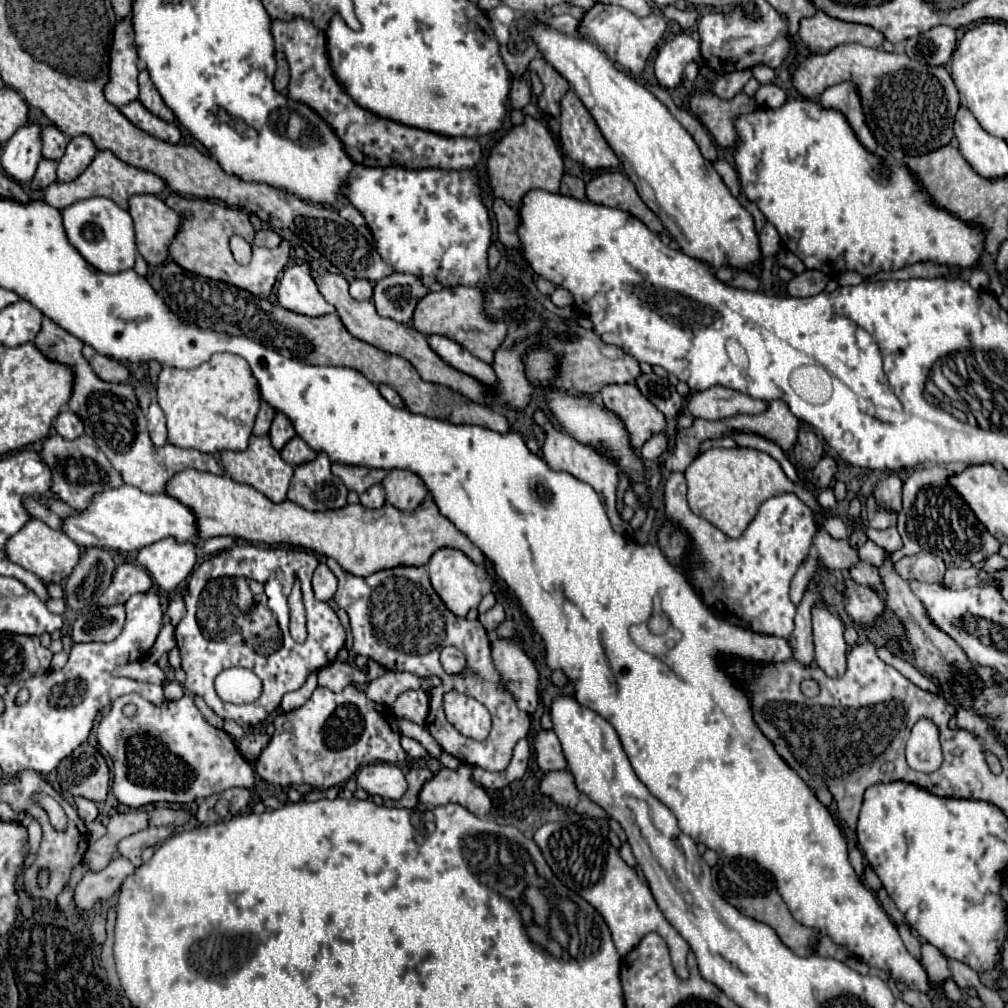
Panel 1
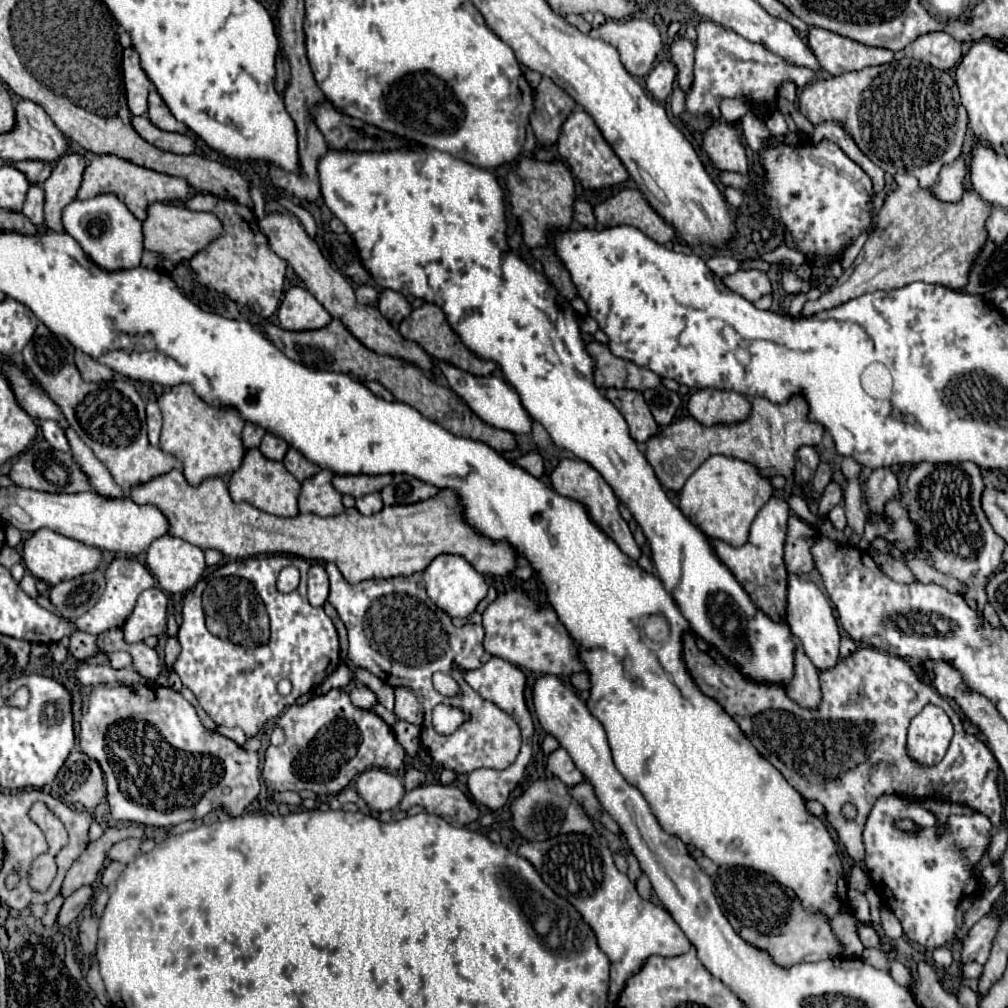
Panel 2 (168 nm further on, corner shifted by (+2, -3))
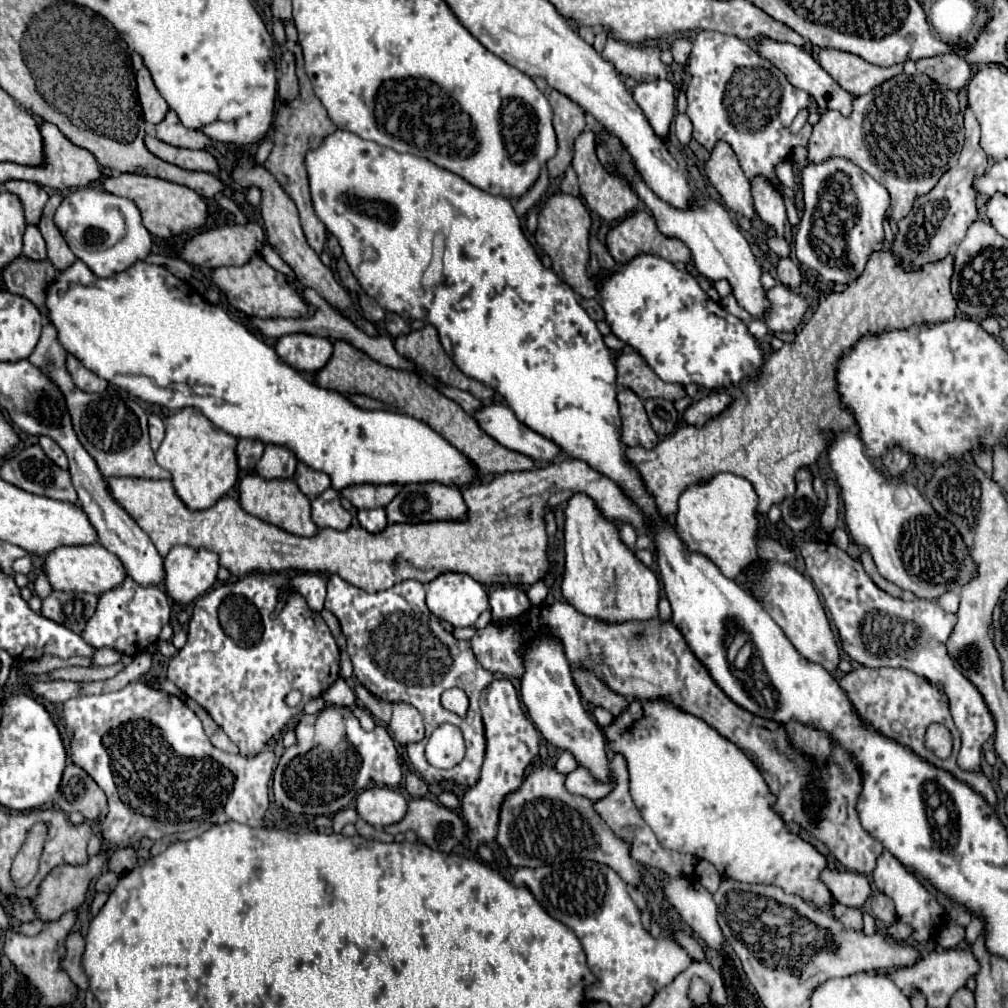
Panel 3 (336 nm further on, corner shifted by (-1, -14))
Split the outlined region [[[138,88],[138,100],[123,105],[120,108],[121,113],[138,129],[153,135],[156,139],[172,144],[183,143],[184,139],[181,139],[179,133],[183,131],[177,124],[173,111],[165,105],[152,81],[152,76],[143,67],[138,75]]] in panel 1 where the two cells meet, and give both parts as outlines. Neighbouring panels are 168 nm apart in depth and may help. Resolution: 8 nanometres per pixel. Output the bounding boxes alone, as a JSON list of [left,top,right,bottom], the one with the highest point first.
[[138,67,177,123],[120,100,184,144]]

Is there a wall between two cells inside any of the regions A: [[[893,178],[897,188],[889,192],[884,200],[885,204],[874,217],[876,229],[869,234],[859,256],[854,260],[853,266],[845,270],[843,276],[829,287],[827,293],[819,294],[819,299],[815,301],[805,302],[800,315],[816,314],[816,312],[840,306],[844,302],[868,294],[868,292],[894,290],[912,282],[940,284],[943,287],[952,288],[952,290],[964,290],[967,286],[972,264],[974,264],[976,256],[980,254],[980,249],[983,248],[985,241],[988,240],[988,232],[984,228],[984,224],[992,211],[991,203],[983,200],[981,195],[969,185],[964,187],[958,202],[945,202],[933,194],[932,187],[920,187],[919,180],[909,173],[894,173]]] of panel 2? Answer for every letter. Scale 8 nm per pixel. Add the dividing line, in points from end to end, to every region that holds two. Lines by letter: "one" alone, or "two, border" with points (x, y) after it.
A: one

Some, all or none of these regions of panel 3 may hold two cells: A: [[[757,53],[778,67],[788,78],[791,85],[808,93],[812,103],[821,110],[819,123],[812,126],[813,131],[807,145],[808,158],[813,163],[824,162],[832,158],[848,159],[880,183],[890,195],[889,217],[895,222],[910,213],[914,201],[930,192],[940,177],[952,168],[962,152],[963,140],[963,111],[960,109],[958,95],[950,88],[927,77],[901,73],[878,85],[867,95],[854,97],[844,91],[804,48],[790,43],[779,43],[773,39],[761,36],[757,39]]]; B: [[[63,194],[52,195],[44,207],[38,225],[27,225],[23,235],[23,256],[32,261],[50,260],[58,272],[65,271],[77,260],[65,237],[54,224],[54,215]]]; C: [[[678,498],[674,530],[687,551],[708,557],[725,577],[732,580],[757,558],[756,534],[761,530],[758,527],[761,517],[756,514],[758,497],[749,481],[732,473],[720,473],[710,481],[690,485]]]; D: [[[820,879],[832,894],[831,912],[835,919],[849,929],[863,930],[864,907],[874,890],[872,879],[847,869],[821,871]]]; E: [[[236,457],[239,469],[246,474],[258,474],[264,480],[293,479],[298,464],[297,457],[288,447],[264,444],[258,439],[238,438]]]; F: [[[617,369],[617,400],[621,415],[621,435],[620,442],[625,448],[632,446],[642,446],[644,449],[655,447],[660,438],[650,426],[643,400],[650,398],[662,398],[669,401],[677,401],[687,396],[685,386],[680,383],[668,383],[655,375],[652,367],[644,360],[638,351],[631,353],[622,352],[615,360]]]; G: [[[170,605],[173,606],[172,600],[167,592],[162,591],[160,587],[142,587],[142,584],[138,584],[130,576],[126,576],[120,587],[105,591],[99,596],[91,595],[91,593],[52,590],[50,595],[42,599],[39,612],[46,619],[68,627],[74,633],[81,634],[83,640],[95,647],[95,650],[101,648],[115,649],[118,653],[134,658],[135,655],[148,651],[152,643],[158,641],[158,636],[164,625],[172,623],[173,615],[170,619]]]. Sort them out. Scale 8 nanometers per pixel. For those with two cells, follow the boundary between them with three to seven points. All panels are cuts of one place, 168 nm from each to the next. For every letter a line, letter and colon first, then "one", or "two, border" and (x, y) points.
A: two, border (855, 97), (852, 109), (848, 115), (844, 115), (837, 110), (826, 109), (821, 111)
B: two, border (37, 225), (45, 243), (47, 257)
C: one
D: two, border (834, 902), (849, 906), (863, 909)
E: two, border (265, 444), (263, 452), (254, 467), (255, 473)
F: two, border (618, 387), (626, 386), (643, 399)
G: two, border (99, 596), (95, 610), (87, 619), (81, 634)

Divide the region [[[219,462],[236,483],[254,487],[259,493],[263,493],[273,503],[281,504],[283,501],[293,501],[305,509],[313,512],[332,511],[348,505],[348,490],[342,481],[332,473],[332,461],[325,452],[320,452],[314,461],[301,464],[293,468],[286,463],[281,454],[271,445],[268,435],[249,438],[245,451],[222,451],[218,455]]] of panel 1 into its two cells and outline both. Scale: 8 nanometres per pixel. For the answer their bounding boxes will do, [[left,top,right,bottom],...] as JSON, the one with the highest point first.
[[218,435,294,504],[287,452,348,512]]

